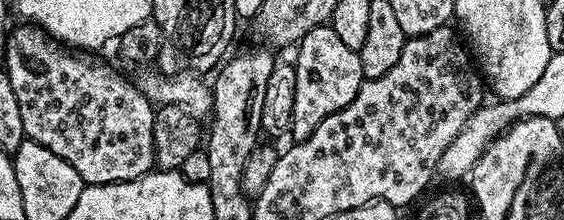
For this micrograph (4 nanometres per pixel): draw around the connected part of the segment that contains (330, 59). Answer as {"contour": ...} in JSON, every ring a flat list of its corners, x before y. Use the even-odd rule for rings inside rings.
{"contour":[[325,24,314,28,314,32,306,32,306,36,295,47,294,53,296,53,296,71,294,70,296,83,294,84,294,112,290,115,290,138,293,143,297,143,309,138,314,128,318,128,322,120,326,120,326,116,346,108,346,104,350,104,350,100,358,96,360,86,366,79,362,72,359,53,346,48,346,44,342,44,338,32,334,32,331,25]]}

